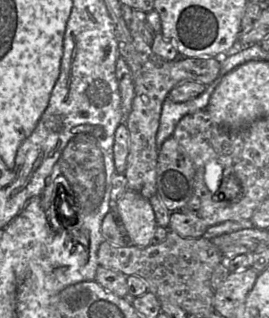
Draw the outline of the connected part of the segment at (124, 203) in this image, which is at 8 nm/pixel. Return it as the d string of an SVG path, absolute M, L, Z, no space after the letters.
M127 188L117 201L115 213L128 232L130 244L138 247L152 244L158 225L148 198Z

